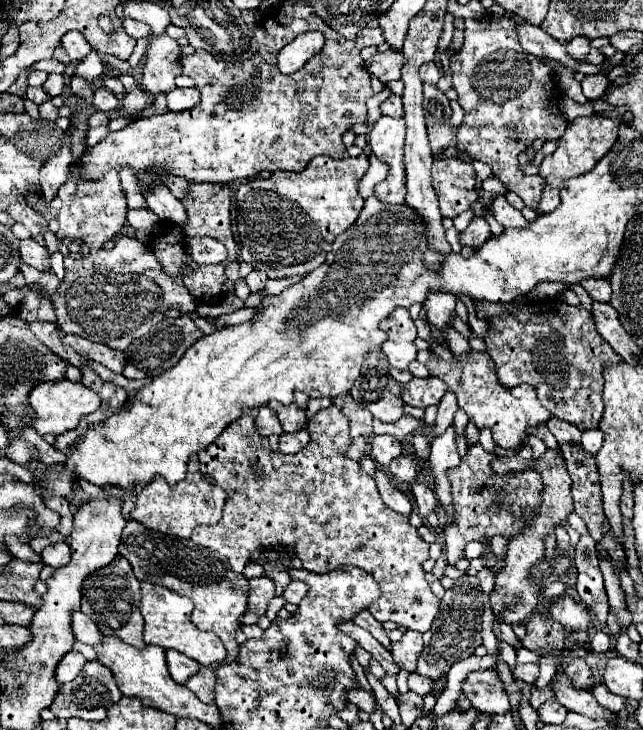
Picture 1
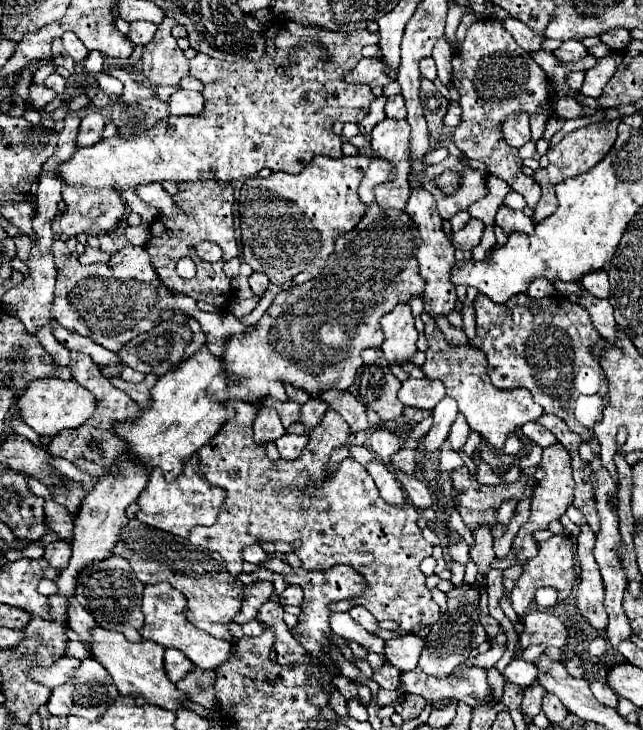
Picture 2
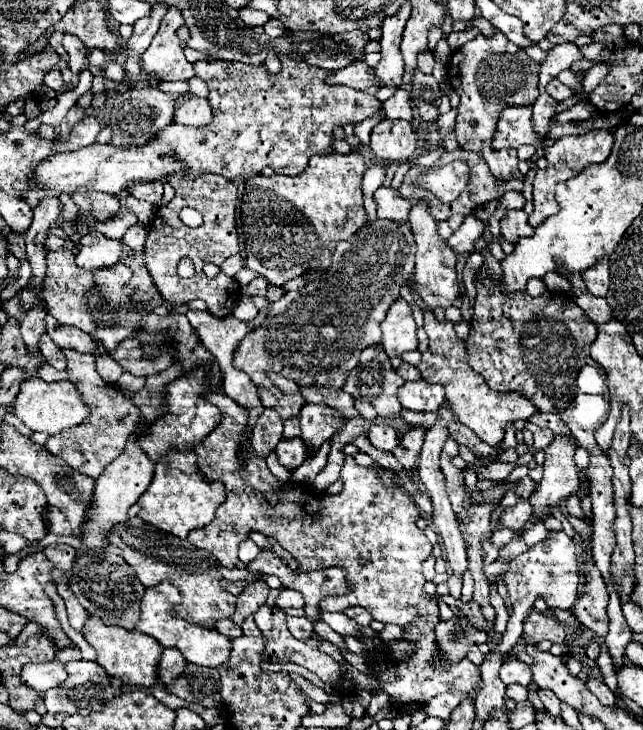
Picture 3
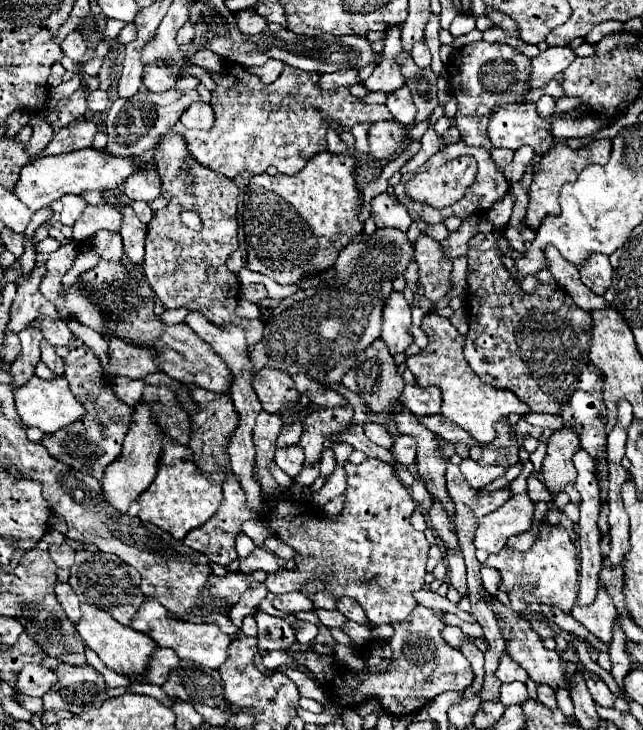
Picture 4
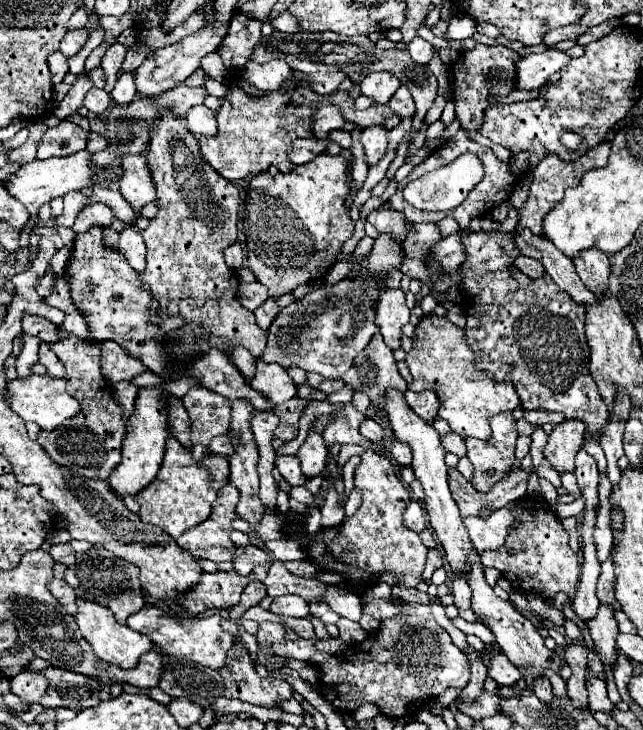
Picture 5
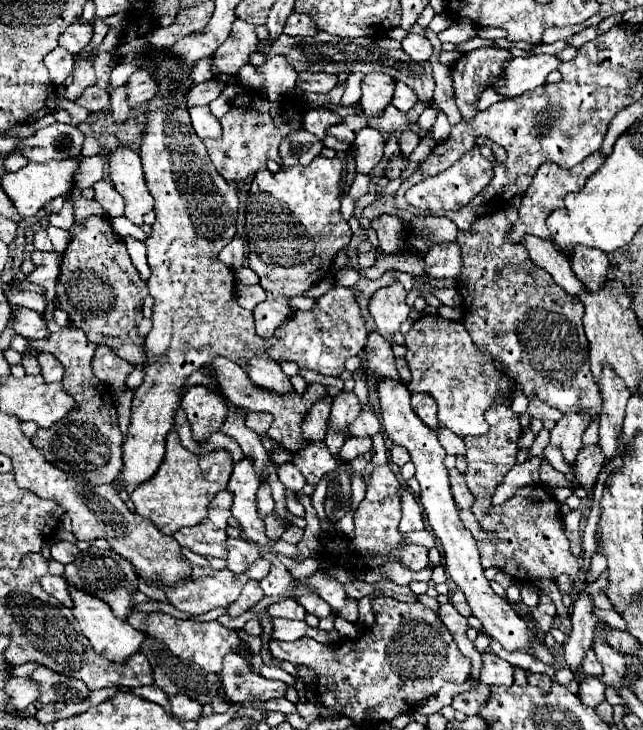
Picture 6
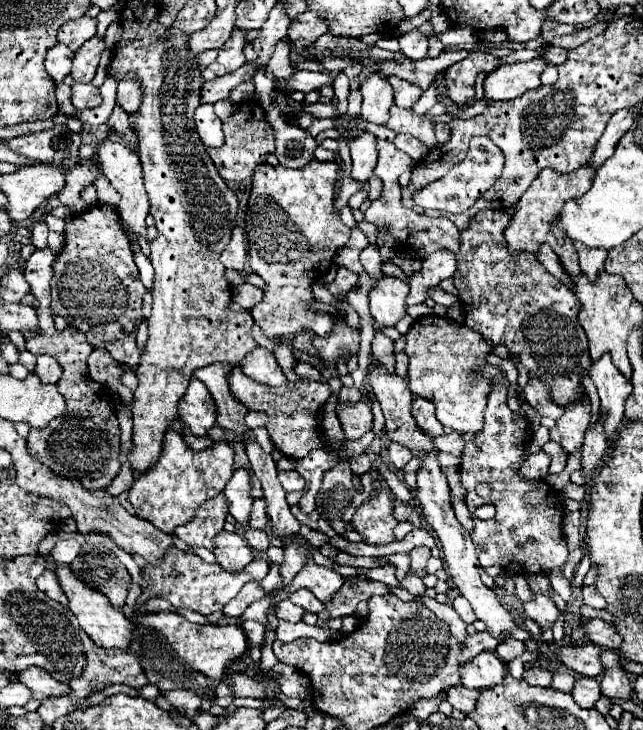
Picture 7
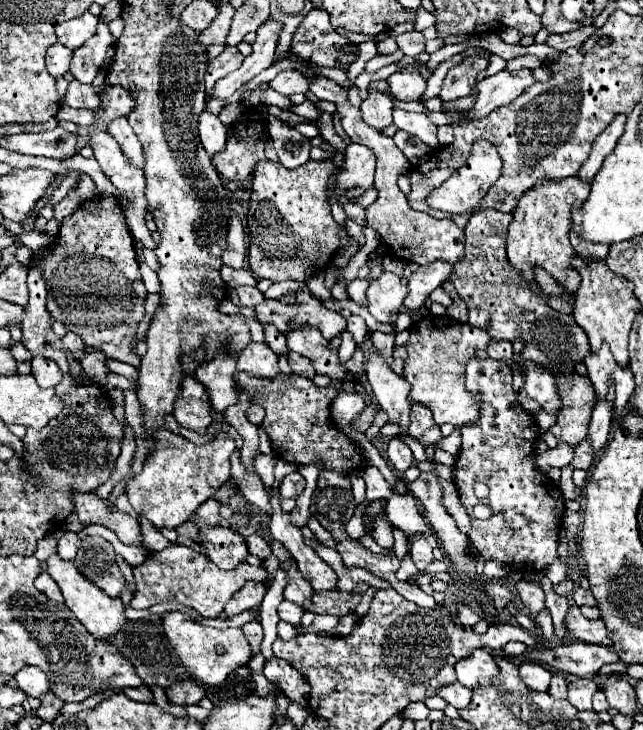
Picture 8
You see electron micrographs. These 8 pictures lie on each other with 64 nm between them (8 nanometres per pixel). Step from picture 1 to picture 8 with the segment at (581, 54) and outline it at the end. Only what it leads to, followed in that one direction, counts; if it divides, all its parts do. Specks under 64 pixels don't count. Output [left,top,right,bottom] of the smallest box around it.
[468,68,534,118]

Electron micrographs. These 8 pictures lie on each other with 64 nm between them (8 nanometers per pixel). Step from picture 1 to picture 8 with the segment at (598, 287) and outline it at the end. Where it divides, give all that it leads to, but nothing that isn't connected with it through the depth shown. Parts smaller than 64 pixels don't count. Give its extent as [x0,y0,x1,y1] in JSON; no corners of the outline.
[570,232,608,260]

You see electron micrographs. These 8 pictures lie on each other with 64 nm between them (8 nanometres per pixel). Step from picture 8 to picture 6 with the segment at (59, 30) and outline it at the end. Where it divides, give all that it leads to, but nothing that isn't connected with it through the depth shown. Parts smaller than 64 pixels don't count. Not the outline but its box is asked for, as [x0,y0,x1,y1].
[60,20,92,56]

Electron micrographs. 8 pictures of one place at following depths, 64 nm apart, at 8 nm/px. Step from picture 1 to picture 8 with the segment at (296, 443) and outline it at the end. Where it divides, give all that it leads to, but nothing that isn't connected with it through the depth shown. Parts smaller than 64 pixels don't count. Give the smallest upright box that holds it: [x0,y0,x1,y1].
[280,472,304,498]

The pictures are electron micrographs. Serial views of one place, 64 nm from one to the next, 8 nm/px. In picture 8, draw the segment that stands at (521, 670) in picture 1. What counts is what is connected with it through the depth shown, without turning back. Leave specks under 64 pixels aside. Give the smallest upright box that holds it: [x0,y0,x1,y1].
[456,648,500,690]

